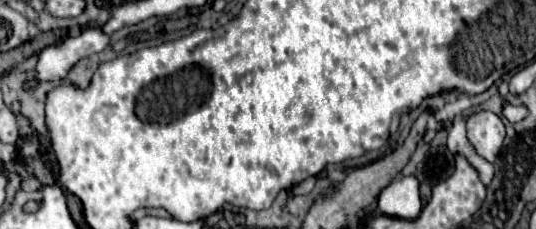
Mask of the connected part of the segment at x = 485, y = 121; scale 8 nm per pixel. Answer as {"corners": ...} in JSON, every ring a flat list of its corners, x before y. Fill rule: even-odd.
{"corners":[[481,111,467,119,467,137,481,157,495,159,505,139,505,125,495,113]]}

